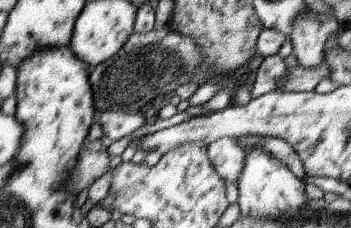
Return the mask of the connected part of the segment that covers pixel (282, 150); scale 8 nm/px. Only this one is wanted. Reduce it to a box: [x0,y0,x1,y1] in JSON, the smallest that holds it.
[234,137,306,183]

